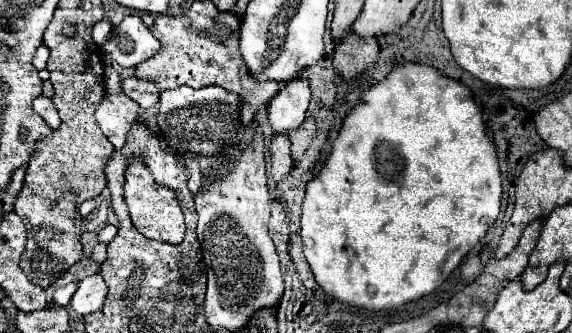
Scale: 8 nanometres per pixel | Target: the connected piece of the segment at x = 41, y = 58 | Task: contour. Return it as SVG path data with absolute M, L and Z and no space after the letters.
M41 45L35 53L33 58L33 65L37 68L38 71L46 68L47 62L50 56L50 51L44 45Z

